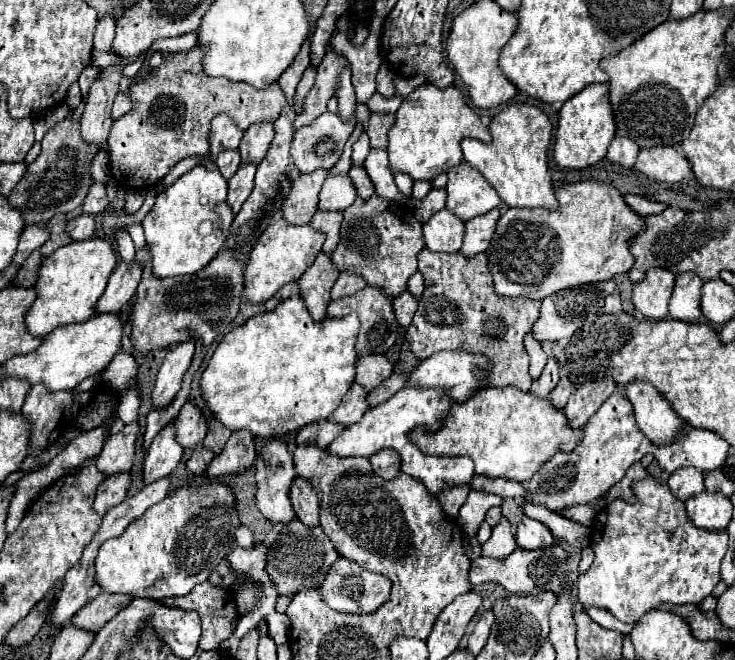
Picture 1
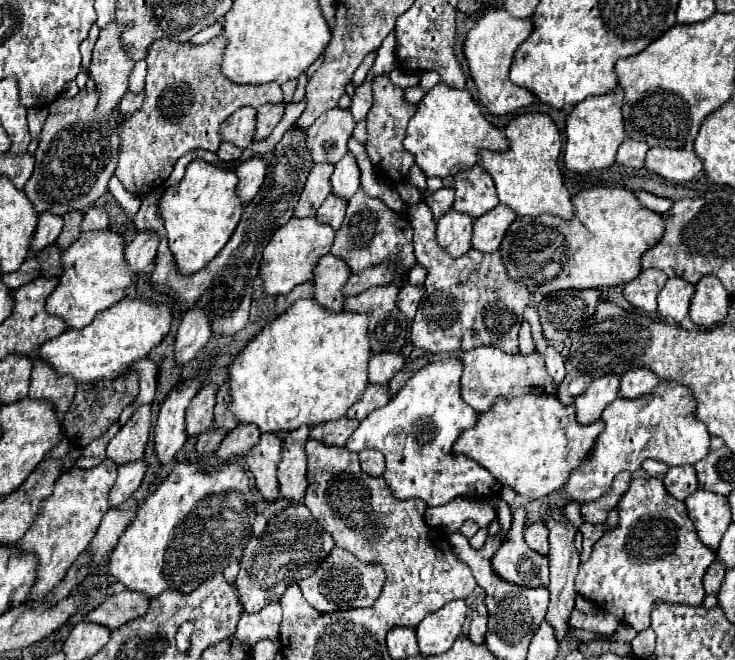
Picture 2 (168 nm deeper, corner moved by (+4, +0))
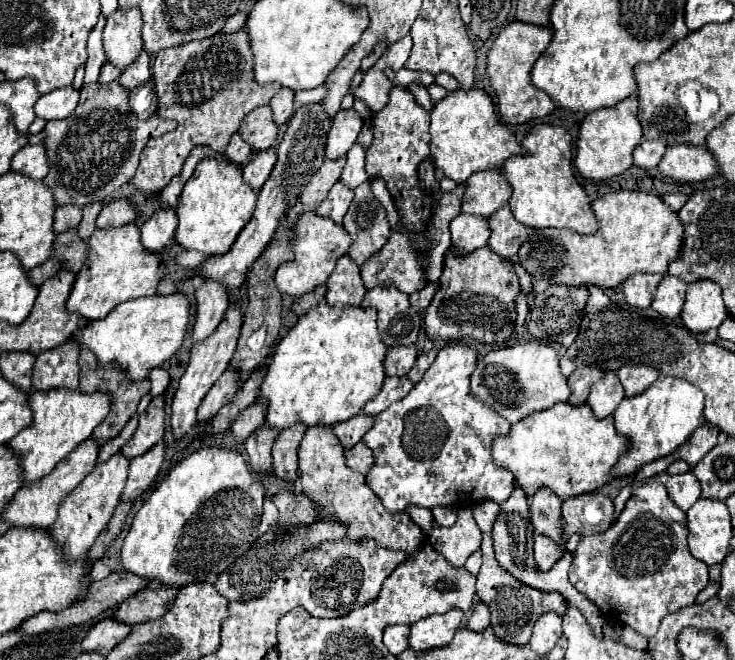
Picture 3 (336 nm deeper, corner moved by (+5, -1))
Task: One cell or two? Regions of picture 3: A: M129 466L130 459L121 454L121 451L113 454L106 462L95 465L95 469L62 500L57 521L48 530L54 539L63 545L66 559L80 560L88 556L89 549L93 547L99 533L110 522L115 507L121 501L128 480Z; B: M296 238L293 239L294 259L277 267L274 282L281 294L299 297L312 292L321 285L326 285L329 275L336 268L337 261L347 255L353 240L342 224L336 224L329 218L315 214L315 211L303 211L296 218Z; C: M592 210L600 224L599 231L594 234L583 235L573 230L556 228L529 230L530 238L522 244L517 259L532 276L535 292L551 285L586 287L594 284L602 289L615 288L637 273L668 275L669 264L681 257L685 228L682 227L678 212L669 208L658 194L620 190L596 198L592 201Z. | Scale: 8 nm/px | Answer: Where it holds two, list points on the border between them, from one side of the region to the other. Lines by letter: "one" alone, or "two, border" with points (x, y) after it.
A: one
B: one
C: one

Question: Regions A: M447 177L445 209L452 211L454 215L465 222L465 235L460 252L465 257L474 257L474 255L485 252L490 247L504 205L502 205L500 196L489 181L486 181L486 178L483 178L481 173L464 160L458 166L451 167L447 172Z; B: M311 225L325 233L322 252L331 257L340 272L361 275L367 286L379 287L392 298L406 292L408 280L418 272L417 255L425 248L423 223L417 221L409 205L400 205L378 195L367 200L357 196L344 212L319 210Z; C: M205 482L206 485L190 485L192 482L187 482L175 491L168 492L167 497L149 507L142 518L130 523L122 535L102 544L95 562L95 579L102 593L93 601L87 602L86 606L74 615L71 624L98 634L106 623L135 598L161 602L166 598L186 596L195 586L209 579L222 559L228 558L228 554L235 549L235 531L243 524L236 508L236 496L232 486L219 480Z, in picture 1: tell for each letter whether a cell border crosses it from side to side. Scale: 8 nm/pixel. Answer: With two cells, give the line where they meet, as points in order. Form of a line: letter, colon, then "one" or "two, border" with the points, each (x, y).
A: two, border (501, 205), (495, 206), (487, 212), (474, 216), (465, 222)
B: two, border (343, 212), (337, 245), (329, 255)
C: two, border (102, 592), (125, 593), (135, 597)

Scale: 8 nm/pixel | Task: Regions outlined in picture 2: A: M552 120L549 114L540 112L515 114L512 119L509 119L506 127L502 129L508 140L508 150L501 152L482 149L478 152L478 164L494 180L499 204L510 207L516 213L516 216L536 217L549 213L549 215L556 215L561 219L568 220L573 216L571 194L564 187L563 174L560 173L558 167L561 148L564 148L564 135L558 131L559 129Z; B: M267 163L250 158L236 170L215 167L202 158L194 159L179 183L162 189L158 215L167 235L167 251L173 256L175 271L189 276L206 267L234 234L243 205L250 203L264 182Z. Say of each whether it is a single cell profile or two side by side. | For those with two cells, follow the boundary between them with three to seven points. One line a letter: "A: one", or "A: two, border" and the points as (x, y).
A: one
B: two, border (235, 170), (237, 182), (234, 192), (243, 204)

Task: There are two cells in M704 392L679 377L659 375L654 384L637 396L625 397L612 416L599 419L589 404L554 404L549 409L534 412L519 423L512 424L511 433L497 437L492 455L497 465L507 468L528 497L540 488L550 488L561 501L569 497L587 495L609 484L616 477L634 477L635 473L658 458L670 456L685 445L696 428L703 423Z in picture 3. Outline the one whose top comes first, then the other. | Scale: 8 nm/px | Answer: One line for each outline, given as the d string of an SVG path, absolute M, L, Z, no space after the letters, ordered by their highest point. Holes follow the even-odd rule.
M659 375L654 384L651 384L645 392L637 396L625 397L619 403L619 407L613 412L613 419L617 433L628 438L631 441L631 448L619 459L613 473L616 477L629 478L634 477L635 473L658 458L670 456L676 450L685 445L687 440L694 434L696 428L703 423L704 415L704 392L695 387L695 385L679 377Z
M554 404L512 424L511 433L497 437L492 455L497 465L507 468L528 497L540 488L550 488L561 501L587 495L616 478L613 470L631 448L631 441L617 433L612 416L599 419L589 404Z

